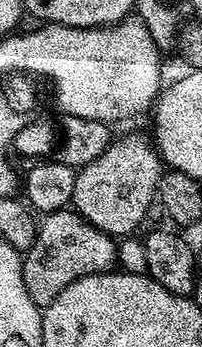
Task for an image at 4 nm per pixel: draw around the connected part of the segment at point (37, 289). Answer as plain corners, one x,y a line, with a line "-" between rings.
66,207
44,214
37,226
35,243
24,250
21,258
27,295
31,295
37,306
44,307
59,296
63,287
71,287
75,279
96,273
109,273
117,261
117,245
118,242
113,237
93,226
72,208

